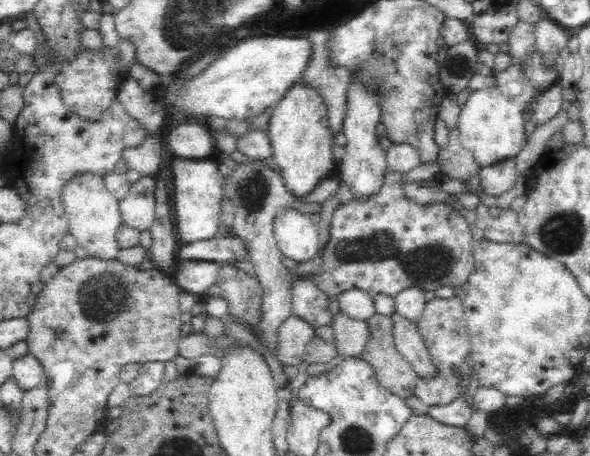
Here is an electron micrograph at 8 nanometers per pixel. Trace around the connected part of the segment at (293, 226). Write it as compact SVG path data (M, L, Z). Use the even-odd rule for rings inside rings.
M287 209L274 220L274 238L283 256L296 262L314 258L320 249L318 226L308 215Z

